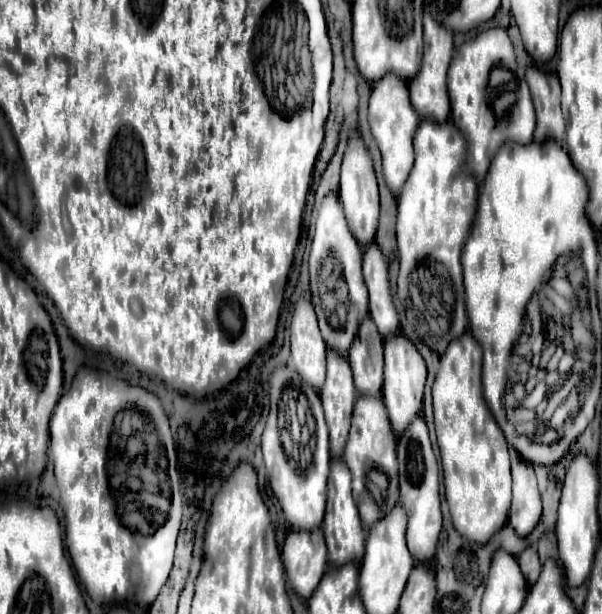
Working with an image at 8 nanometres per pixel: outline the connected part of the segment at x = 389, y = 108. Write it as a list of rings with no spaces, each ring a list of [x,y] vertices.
[[[384,74],[378,82],[372,84],[368,122],[370,122],[372,136],[374,136],[380,152],[382,152],[386,184],[394,194],[400,194],[400,190],[408,178],[408,172],[412,170],[412,164],[414,164],[412,136],[414,136],[414,130],[418,128],[418,122],[420,122],[416,110],[410,104],[408,86],[406,86],[406,80],[402,76]]]

